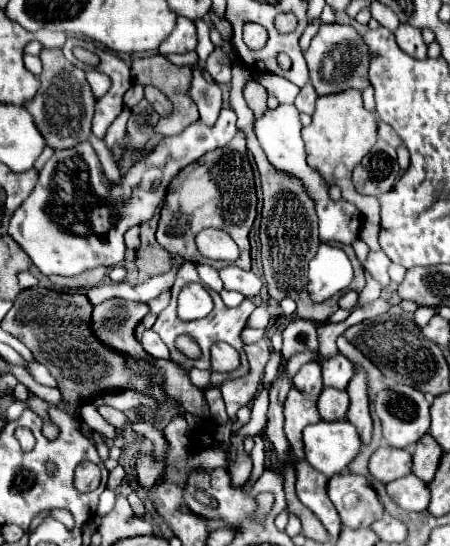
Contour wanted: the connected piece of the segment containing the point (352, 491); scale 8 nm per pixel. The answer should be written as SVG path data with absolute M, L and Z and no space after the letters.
M340 473L330 477L328 495L338 509L342 525L350 529L370 527L384 515L384 503L364 475Z

